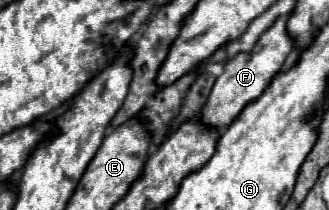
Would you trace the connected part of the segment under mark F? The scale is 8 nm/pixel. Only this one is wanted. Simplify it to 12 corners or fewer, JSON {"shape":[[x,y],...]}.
{"shape":[[279,16],[217,78],[201,120],[225,128],[295,48]]}

